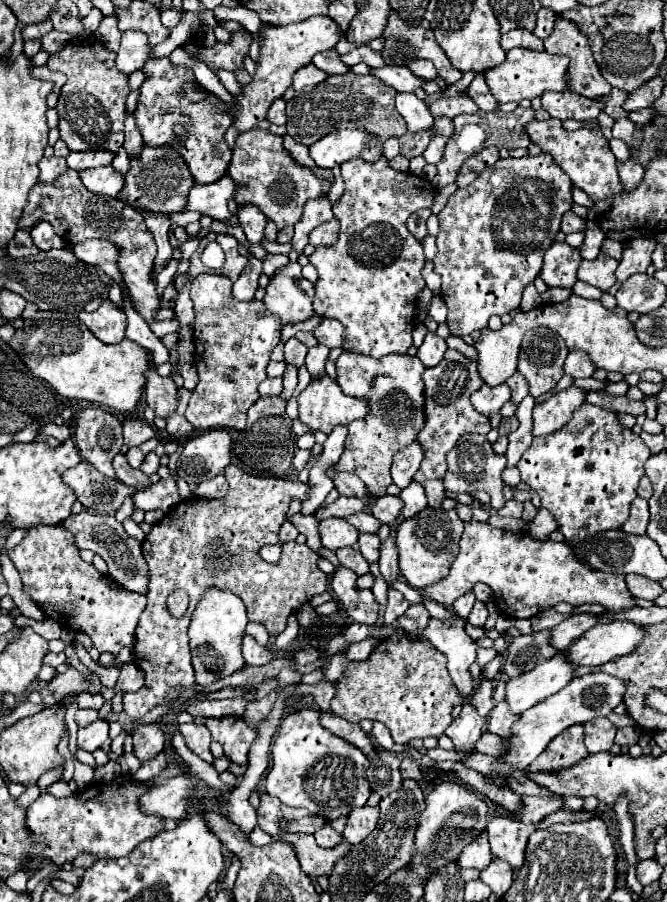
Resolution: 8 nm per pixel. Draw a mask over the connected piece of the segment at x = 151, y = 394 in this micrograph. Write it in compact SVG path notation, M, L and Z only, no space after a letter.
M150 365L150 369L144 373L146 377L146 385L144 385L144 391L146 391L146 403L150 409L156 411L158 417L168 417L170 413L176 411L176 385L170 377L160 377L156 373L156 367Z

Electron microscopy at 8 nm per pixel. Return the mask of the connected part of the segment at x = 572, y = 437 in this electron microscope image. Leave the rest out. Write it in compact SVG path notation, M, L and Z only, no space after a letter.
M584 403L564 429L534 439L516 467L522 481L540 495L542 507L554 515L566 543L574 545L586 535L622 527L648 457L650 449L628 427L620 425L616 413Z

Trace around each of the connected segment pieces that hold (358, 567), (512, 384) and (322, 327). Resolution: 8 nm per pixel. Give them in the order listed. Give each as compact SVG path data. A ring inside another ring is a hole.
M352 547L338 549L338 551L336 551L336 557L338 557L340 565L352 569L356 575L364 575L364 573L368 573L368 561L366 561L358 551L354 551Z
M514 373L506 383L512 389L512 399L510 401L516 403L516 405L520 405L520 401L528 395L528 385L526 385L524 377L520 377L520 373Z
M326 317L314 329L314 337L318 339L318 343L322 343L322 345L326 345L330 349L342 345L342 333L344 333L344 327L340 325L340 321L326 319Z

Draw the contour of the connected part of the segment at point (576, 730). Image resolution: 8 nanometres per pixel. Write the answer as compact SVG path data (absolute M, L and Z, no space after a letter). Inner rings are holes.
M570 725L544 749L544 753L526 769L528 773L560 773L564 769L570 769L578 765L584 757L588 757L588 749L582 741L584 727L582 725Z

